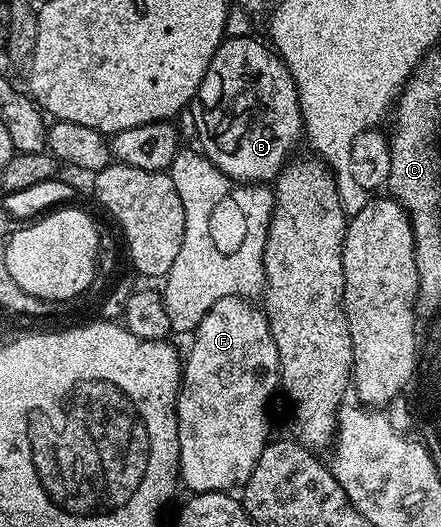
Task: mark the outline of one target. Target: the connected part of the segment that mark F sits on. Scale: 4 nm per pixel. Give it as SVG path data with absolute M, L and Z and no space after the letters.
M235 295L234 297L222 297L222 301L216 301L210 311L206 313L206 317L202 317L202 321L197 325L194 332L196 340L192 343L192 348L189 349L188 355L186 351L186 358L182 363L182 386L180 388L180 395L176 399L176 416L178 417L178 449L180 450L180 469L178 472L178 479L181 484L184 483L189 487L189 492L199 493L201 491L227 491L231 492L233 489L239 488L250 477L250 473L254 473L254 465L258 465L258 457L262 457L262 449L270 441L270 434L268 435L268 402L272 399L272 394L278 391L280 387L280 362L278 361L278 345L274 345L274 337L270 333L270 325L268 318L265 317L263 310L259 306L256 307L255 302L249 301L247 298Z

